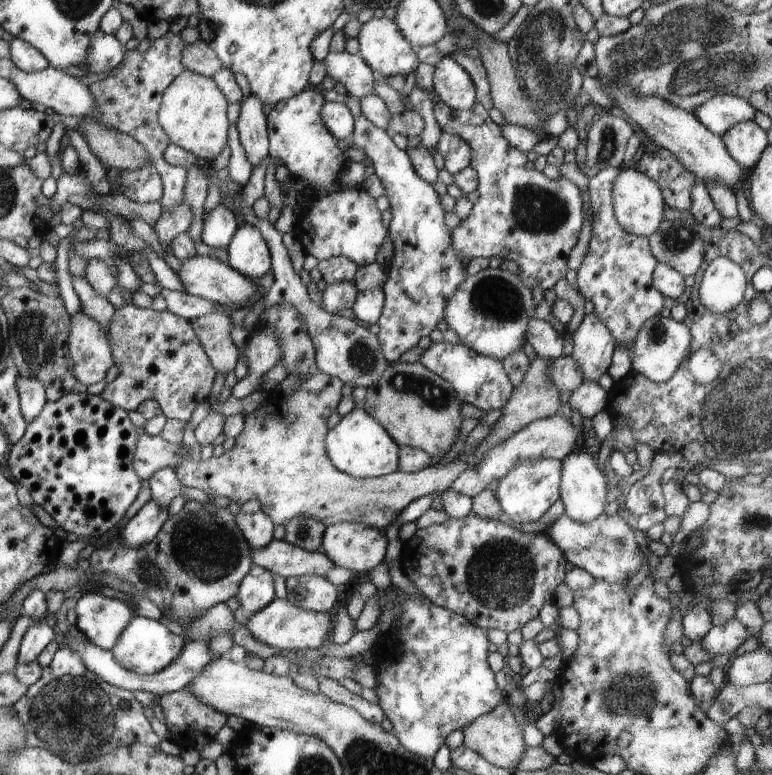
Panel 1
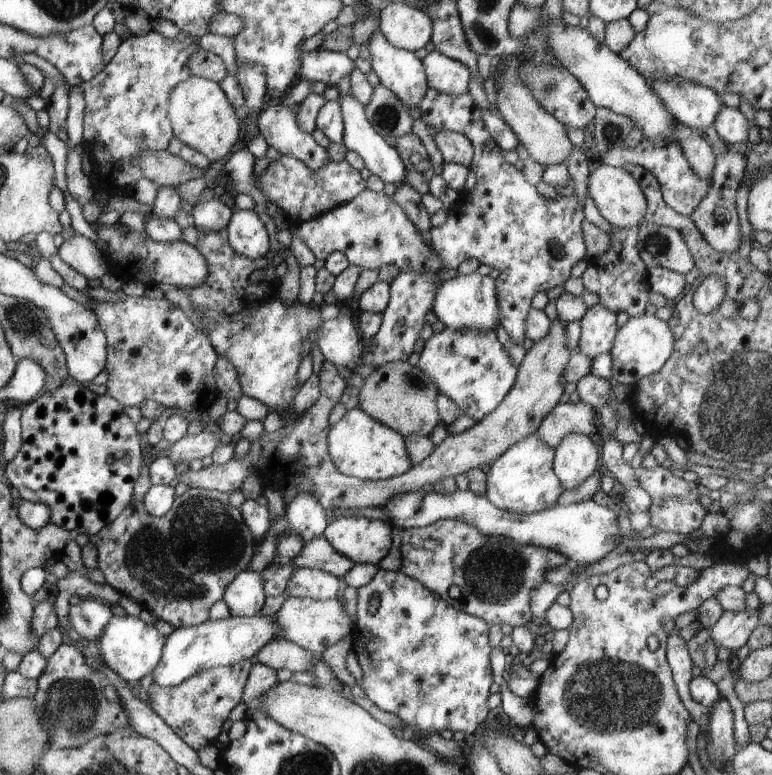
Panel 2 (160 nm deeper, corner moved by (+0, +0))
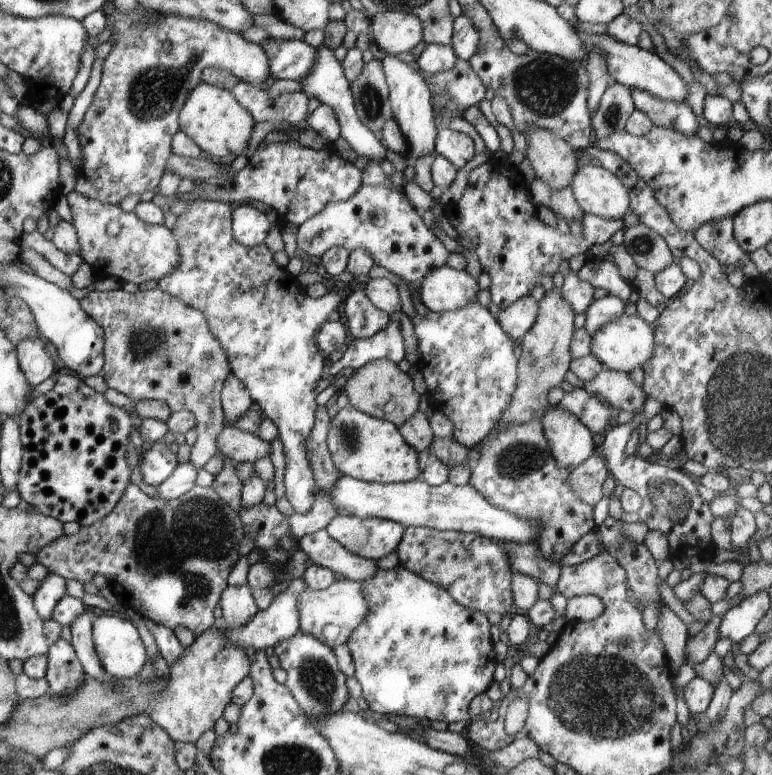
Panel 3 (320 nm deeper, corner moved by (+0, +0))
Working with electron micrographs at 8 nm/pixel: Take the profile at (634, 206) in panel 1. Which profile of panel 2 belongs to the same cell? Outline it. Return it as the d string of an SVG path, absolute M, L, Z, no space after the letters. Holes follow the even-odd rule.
M599 164L589 173L587 193L594 200L596 208L612 226L619 229L639 226L647 209L647 200L638 181L622 167Z

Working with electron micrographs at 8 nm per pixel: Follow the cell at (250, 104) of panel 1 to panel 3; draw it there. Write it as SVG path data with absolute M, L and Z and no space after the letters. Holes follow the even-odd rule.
M139 4L138 8L129 12L116 8L112 16L107 16L107 26L112 28L109 40L114 44L103 60L100 86L77 130L81 161L74 191L113 205L128 200L128 196L136 196L148 190L154 191L159 186L168 160L174 154L171 143L174 136L182 130L180 112L188 100L188 95L202 82L205 69L226 69L241 81L258 86L271 76L264 49L244 38L242 33L232 32L222 25L200 17L185 17L174 13L154 14L159 17L151 23L145 23L145 14L152 12L146 12Z

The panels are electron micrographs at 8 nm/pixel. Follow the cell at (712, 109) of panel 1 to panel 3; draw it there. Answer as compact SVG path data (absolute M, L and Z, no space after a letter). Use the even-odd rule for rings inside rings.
M574 19L568 22L571 26L578 30L577 34L583 42L583 47L588 54L595 50L601 54L606 63L609 75L614 82L619 82L627 86L629 89L642 89L650 92L651 95L656 95L662 100L680 102L686 98L686 83L678 73L676 73L664 60L658 55L641 49L637 44L631 45L612 38L610 35L598 35L592 33L583 33L579 31L579 21Z

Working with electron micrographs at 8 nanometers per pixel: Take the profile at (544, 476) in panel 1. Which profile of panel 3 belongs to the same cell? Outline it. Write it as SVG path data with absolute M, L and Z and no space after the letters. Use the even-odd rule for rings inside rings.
M529 420L520 424L510 423L499 429L492 429L478 444L480 458L476 468L471 470L469 485L473 486L492 506L510 514L536 522L540 528L538 550L542 557L562 566L563 556L582 536L595 531L593 506L578 498L569 481L570 469L561 467L552 456L540 421Z

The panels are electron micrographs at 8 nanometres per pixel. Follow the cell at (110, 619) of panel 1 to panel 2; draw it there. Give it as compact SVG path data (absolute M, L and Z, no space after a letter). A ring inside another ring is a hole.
M96 595L87 598L69 608L69 623L82 637L89 638L99 644L101 634L113 617L112 610L105 602L100 601Z

